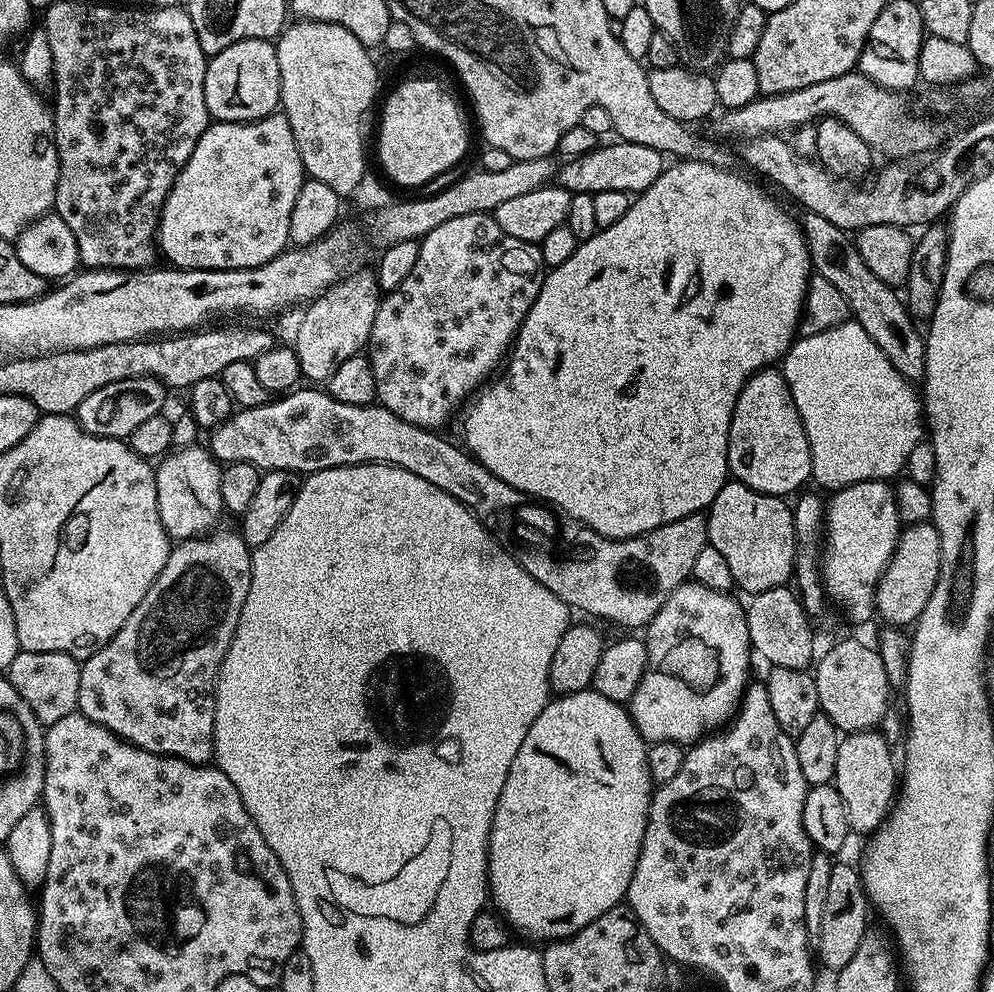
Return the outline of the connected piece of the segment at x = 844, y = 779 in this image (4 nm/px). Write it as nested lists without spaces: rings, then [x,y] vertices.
[[[876,730],[853,731],[838,746],[838,766],[834,781],[846,806],[846,822],[853,833],[871,834],[884,823],[898,792],[898,764],[892,761],[894,748]]]

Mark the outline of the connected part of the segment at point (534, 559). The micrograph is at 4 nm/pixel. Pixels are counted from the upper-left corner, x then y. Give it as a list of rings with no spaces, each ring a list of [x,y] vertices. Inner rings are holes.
[[[300,386],[295,390],[289,391],[287,394],[281,395],[279,398],[269,399],[268,403],[262,406],[240,408],[239,410],[233,411],[229,420],[211,433],[212,444],[210,443],[210,451],[212,455],[224,464],[250,462],[255,468],[259,468],[264,472],[290,470],[291,472],[298,472],[301,474],[311,474],[313,472],[321,472],[322,470],[330,470],[331,468],[340,468],[344,464],[393,464],[396,468],[410,470],[410,474],[418,474],[418,478],[424,478],[426,482],[432,482],[434,486],[438,486],[438,490],[446,490],[446,494],[450,494],[455,500],[460,500],[480,519],[481,524],[488,526],[491,525],[491,520],[496,520],[494,535],[496,539],[500,541],[501,546],[504,547],[535,580],[542,582],[542,586],[546,586],[546,590],[550,590],[563,604],[568,605],[569,609],[576,611],[577,608],[580,612],[589,612],[592,616],[601,616],[602,619],[609,620],[612,624],[621,624],[624,628],[643,629],[647,626],[654,618],[654,614],[658,614],[658,610],[662,610],[666,598],[670,598],[672,591],[678,586],[685,584],[689,577],[691,577],[692,571],[694,570],[694,558],[698,558],[698,553],[709,543],[708,517],[704,512],[686,514],[686,518],[678,518],[666,526],[658,526],[654,530],[642,533],[640,536],[631,536],[625,540],[611,540],[602,534],[598,534],[593,528],[588,528],[585,524],[580,524],[578,521],[573,520],[571,516],[557,514],[555,511],[545,507],[543,503],[529,498],[526,493],[514,490],[514,486],[510,486],[502,478],[498,478],[494,475],[485,464],[481,464],[480,461],[476,459],[475,455],[469,454],[461,445],[460,449],[458,445],[451,444],[448,440],[443,440],[443,438],[440,437],[441,433],[439,431],[431,428],[419,428],[416,424],[406,422],[402,418],[398,418],[398,414],[386,410],[379,403],[367,404],[366,406],[350,406],[346,402],[338,402],[326,390],[320,389],[319,392],[316,388],[319,387]]]

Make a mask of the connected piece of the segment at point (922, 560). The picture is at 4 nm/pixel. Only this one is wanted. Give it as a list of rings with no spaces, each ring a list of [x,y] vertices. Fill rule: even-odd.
[[[932,522],[909,524],[900,533],[896,549],[876,586],[875,611],[888,626],[915,625],[940,577],[940,532]]]

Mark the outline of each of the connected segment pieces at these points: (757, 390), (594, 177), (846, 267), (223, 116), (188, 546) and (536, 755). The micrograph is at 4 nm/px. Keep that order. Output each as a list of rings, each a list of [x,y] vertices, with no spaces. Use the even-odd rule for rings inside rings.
[[[769,366],[755,372],[738,394],[730,422],[728,471],[741,484],[781,498],[787,497],[787,492],[799,493],[799,488],[812,480],[810,442],[779,367]]]
[[[615,142],[597,146],[590,154],[578,156],[567,161],[564,169],[559,169],[559,187],[569,192],[601,192],[602,190],[622,190],[629,194],[639,194],[664,173],[666,156],[650,146],[638,146],[627,142]]]
[[[818,212],[809,213],[800,222],[800,226],[807,242],[813,271],[836,286],[847,301],[849,313],[855,323],[860,324],[870,338],[874,339],[895,369],[909,381],[921,381],[925,370],[925,348],[921,335],[919,337],[914,328],[916,324],[907,305],[901,297],[898,298],[895,293],[897,291],[891,285],[882,282],[869,270],[853,239],[843,229],[834,226]]]
[[[250,38],[242,42],[234,42],[234,46],[226,46],[226,50],[209,59],[204,93],[209,117],[216,122],[249,124],[251,120],[261,120],[273,115],[281,107],[280,71],[275,43],[272,40]]]
[[[239,531],[203,534],[190,540],[181,540],[169,551],[166,558],[166,566],[162,566],[162,574],[154,582],[150,590],[146,590],[146,598],[134,606],[134,614],[126,618],[122,630],[114,634],[114,638],[102,650],[98,650],[80,666],[78,678],[78,702],[77,709],[86,718],[106,726],[121,740],[138,746],[147,752],[157,752],[159,756],[177,756],[179,760],[185,760],[191,764],[208,764],[213,759],[212,731],[214,730],[214,710],[216,709],[216,675],[220,672],[222,662],[226,658],[226,650],[230,650],[230,644],[234,638],[234,630],[238,626],[238,618],[242,614],[242,602],[246,602],[246,592],[250,590],[250,570],[252,569],[252,549],[248,543],[240,537]]]
[[[591,690],[557,695],[549,699],[542,714],[534,718],[534,726],[530,726],[522,746],[518,746],[518,754],[514,754],[514,762],[510,762],[510,774],[506,774],[506,786],[502,786],[502,794],[496,803],[492,829],[488,835],[490,900],[493,905],[496,903],[495,911],[502,914],[509,929],[517,928],[522,935],[529,936],[532,940],[566,940],[578,930],[590,926],[594,918],[602,918],[606,910],[617,907],[627,897],[630,878],[634,878],[634,870],[640,857],[640,847],[648,821],[648,808],[652,805],[654,791],[650,770],[646,766],[647,753],[648,744],[636,729],[629,709],[618,702],[610,702],[610,698],[602,698],[602,694]]]

